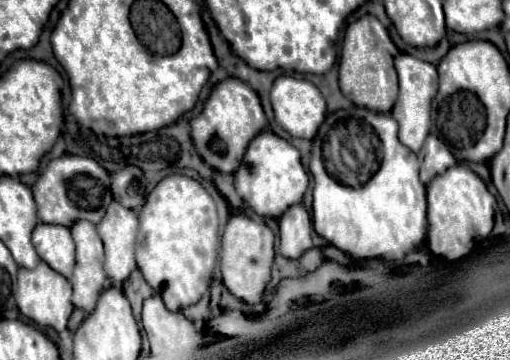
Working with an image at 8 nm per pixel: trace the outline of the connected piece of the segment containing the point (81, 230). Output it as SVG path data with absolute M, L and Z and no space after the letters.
M78 220L72 228L72 238L76 242L76 268L70 278L74 286L72 304L86 312L92 312L96 300L104 288L104 248L94 224L88 220Z

